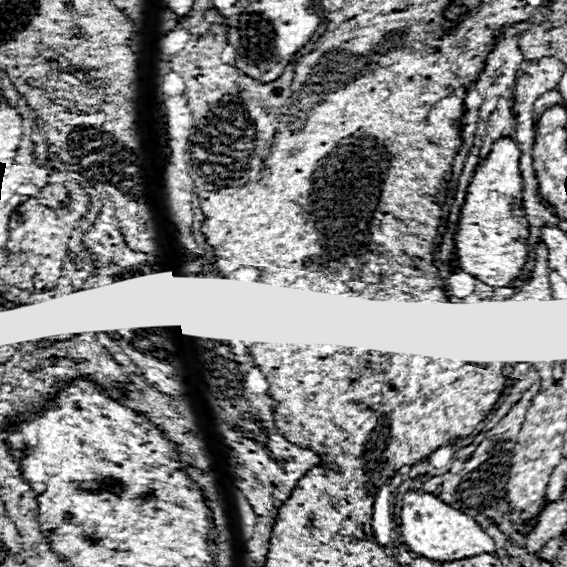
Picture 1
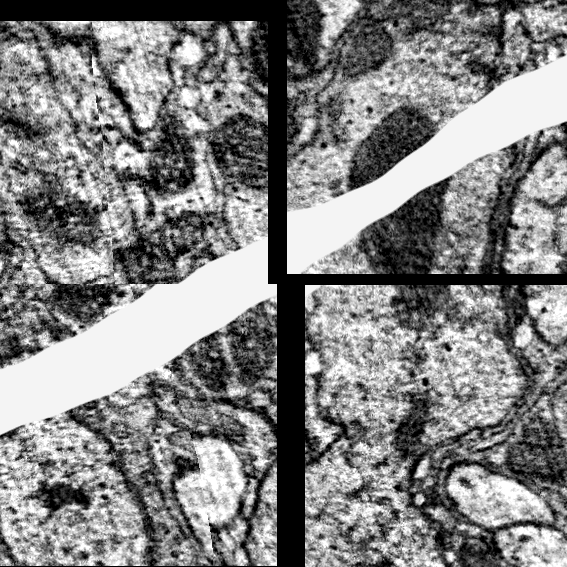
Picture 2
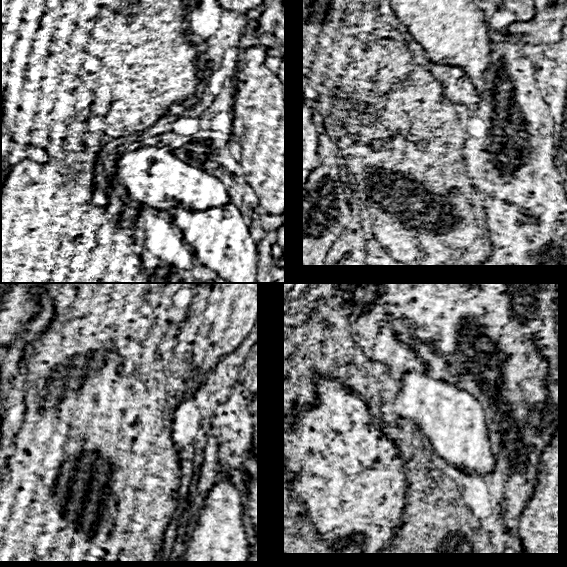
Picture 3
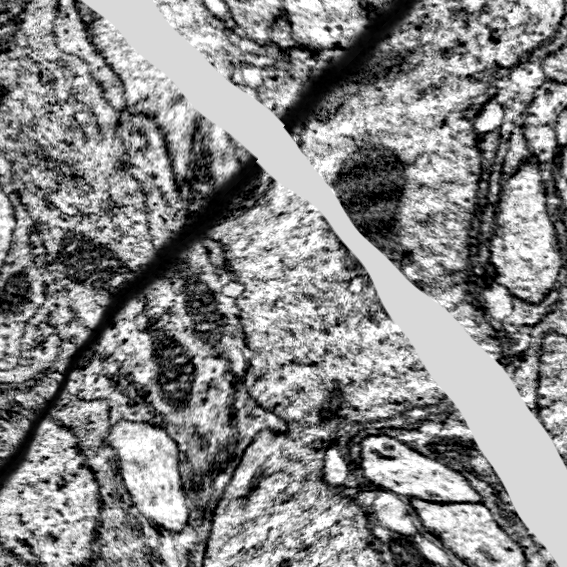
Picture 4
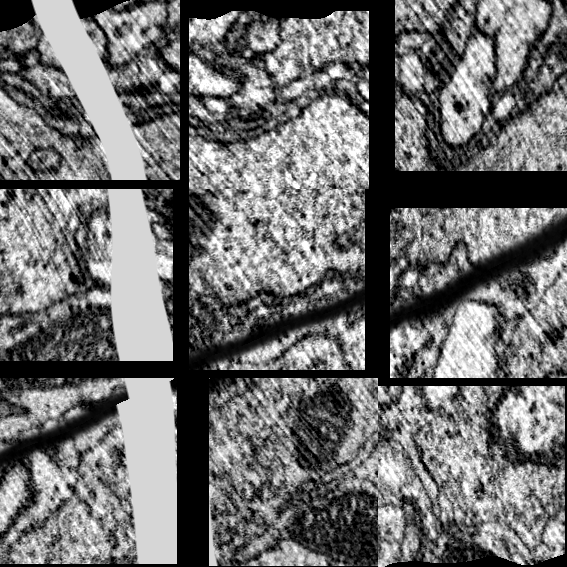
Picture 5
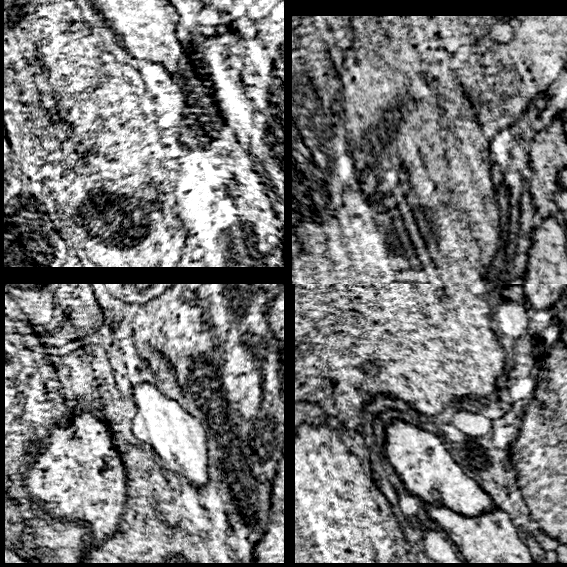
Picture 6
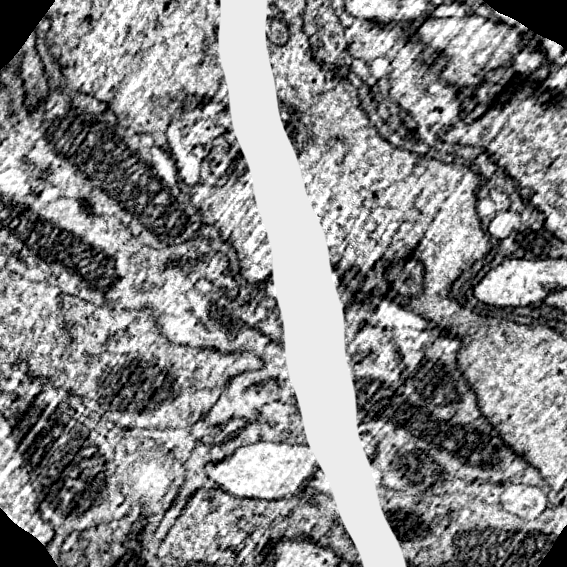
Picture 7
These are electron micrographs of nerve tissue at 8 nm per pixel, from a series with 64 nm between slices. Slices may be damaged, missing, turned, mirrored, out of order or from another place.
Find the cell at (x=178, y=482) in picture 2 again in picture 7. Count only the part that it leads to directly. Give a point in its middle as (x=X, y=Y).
(x=275, y=469)

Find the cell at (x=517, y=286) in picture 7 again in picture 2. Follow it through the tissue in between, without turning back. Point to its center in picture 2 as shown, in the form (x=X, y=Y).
(x=492, y=500)

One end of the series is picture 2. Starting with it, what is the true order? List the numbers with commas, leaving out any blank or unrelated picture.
2, 1, 4, 3, 6, 5, 7

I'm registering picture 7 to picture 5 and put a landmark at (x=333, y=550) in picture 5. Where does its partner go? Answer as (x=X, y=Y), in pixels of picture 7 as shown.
(x=32, y=462)

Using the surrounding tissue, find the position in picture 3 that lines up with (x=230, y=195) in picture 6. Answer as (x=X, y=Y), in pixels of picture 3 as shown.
(x=540, y=216)

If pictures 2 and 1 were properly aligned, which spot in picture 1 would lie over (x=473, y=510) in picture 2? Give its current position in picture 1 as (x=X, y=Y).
(x=430, y=551)

